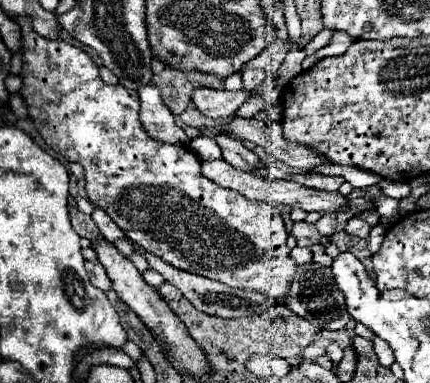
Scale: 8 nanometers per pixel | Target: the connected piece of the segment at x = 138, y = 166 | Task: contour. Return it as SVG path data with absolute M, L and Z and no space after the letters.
M21 16L17 22L23 36L21 94L27 110L45 142L61 156L85 168L85 190L91 204L105 210L127 238L147 252L161 256L171 266L223 282L231 288L269 294L277 298L277 302L283 302L293 282L295 264L285 244L287 232L279 210L267 202L247 200L235 190L209 182L209 178L201 174L201 160L189 146L165 144L149 138L139 120L139 96L135 90L127 90L121 84L105 84L99 76L99 66L85 50L39 36L31 26L31 18Z

